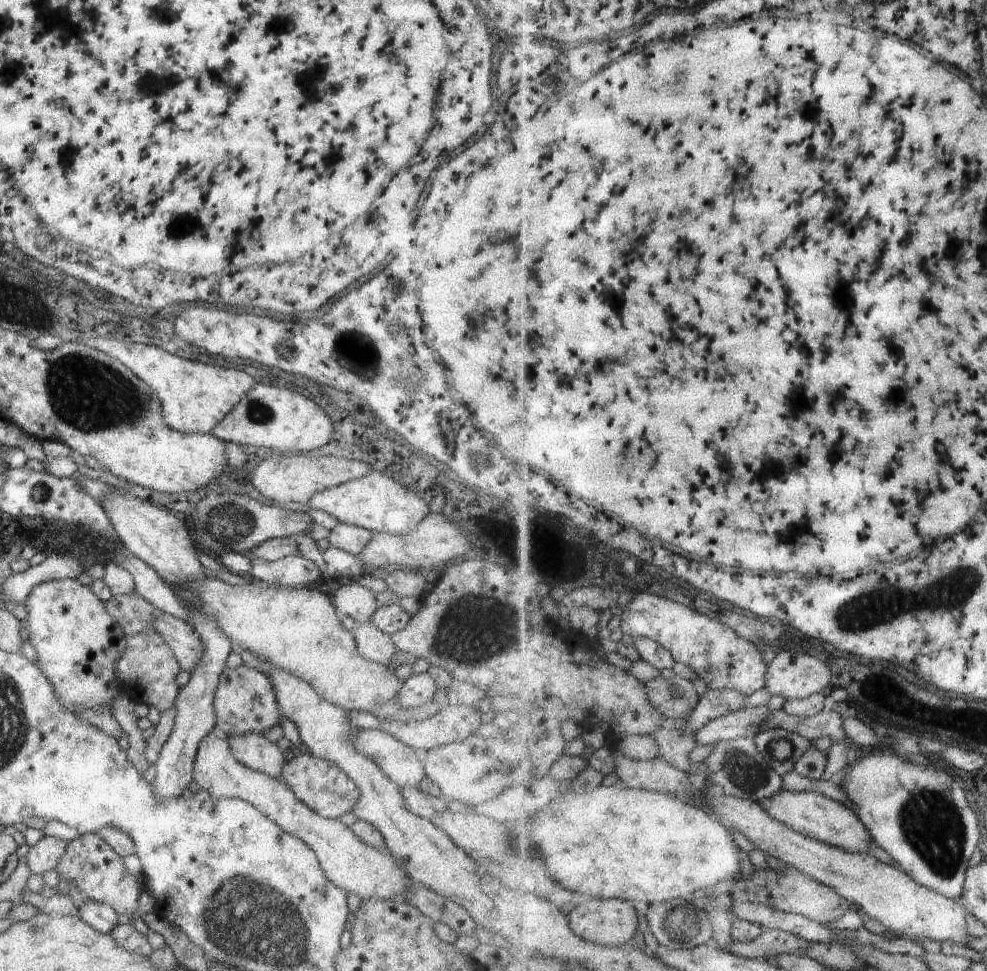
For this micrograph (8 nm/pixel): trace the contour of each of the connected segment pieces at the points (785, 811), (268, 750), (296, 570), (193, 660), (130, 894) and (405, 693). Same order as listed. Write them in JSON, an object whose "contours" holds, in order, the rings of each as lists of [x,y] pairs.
{"contours":[[[[783,789],[776,794],[771,800],[766,800],[764,809],[775,817],[778,821],[782,821],[795,832],[803,833],[812,839],[826,842],[830,845],[837,845],[850,851],[858,853],[868,853],[872,848],[872,840],[875,842],[874,836],[870,829],[864,825],[864,822],[856,816],[856,813],[846,808],[844,804],[830,800],[818,792],[790,792]]],[[[257,733],[228,737],[226,740],[236,761],[251,770],[282,782],[283,786],[287,787],[284,781],[280,780],[287,761],[276,743],[269,742],[263,735]]],[[[248,554],[252,562],[251,579],[263,584],[276,584],[280,587],[299,588],[314,584],[321,575],[318,566],[301,555],[295,555],[278,561],[267,562]]],[[[161,613],[151,622],[153,630],[166,642],[174,654],[179,668],[192,673],[201,660],[203,654],[202,644],[197,633],[177,617]]],[[[95,833],[81,834],[78,839],[68,842],[55,871],[64,881],[74,880],[84,899],[87,897],[96,903],[106,904],[117,915],[126,914],[130,918],[138,907],[143,888],[137,884],[137,878],[127,872],[121,857]]],[[[412,674],[403,688],[397,693],[397,702],[402,709],[420,707],[433,700],[434,692],[436,692],[436,684],[434,680],[424,674]]]]}

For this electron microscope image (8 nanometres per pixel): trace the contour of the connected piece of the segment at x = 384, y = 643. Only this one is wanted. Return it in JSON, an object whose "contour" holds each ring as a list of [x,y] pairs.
{"contour":[[[370,621],[355,627],[352,634],[357,652],[366,661],[388,665],[394,654],[397,653],[397,649],[392,645],[390,638],[375,628]]]}

